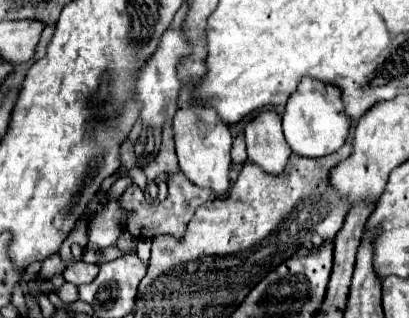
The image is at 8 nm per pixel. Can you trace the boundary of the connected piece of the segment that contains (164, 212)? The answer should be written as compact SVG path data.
M176 173L168 179L168 197L164 201L148 203L144 193L136 185L130 185L122 193L122 197L124 197L124 211L128 213L128 217L124 221L124 229L128 229L130 233L136 233L136 237L158 237L158 235L182 237L188 221L192 219L192 215L196 211L196 207L204 205L210 199L218 199L216 193L192 185L182 173Z

